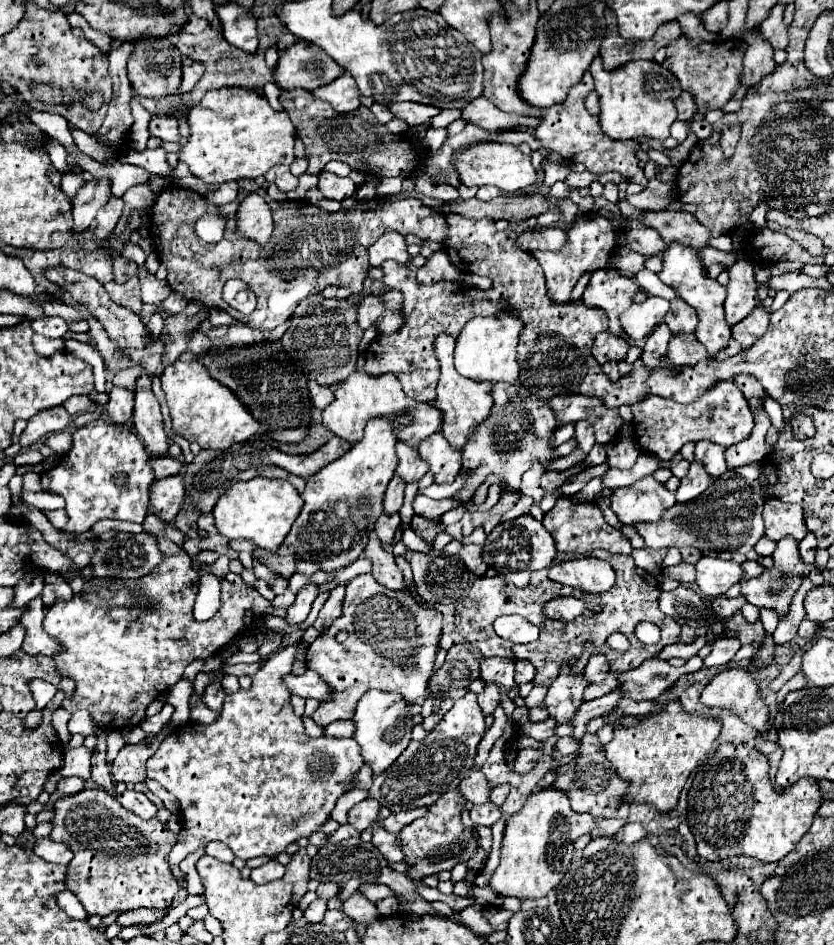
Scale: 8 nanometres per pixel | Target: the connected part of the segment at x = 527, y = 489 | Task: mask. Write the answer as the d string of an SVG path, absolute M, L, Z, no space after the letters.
M536 460L533 461L533 469L534 475L531 475L531 478L522 478L520 491L524 495L532 496L534 504L539 505L545 493L545 491L540 487L540 478L545 472L545 469Z

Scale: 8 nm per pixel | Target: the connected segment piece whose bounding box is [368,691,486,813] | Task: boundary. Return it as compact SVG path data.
M468 691L464 697L454 701L454 707L424 737L422 743L410 741L408 749L400 755L400 761L396 761L388 773L374 777L374 783L368 789L368 797L376 799L380 805L388 807L394 813L436 803L448 789L456 789L460 777L468 773L476 755L476 745L484 733L486 723L476 703L476 693Z

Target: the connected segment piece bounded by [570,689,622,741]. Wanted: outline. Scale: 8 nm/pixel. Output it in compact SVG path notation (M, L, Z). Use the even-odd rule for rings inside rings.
M618 689L610 691L608 695L600 697L600 699L594 699L594 701L588 701L588 703L582 703L578 707L578 711L574 713L574 719L570 721L570 725L574 727L574 733L572 733L572 741L580 739L580 735L584 735L586 731L586 723L594 717L602 717L606 713L610 713L612 709L618 707L618 699L622 697L622 693Z

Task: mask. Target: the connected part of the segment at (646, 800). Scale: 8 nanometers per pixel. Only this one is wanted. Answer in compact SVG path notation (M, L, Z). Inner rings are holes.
M678 701L670 703L668 709L664 709L660 713L648 715L642 723L638 723L634 727L614 727L614 739L608 745L604 745L604 753L606 753L606 759L614 765L618 777L622 781L628 781L628 789L626 789L622 803L650 805L660 813L672 811L678 803L678 795L680 795L688 775L696 769L700 757L704 757L712 749L718 735L720 735L718 719L706 717L706 715L686 715Z

